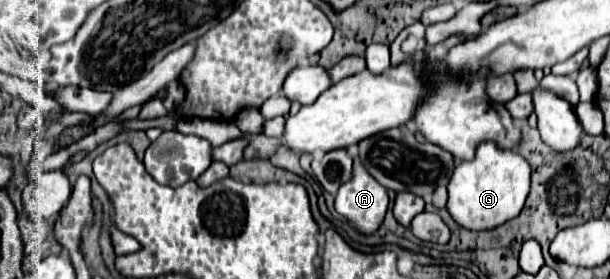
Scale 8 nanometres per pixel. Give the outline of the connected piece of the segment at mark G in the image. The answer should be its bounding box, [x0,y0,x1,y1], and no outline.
[447,142,531,230]

